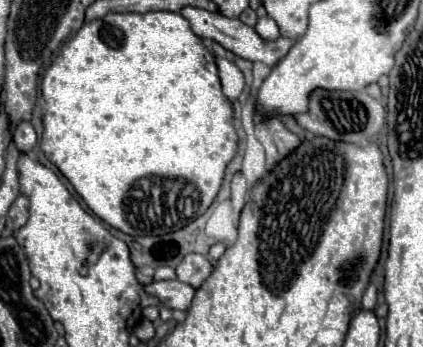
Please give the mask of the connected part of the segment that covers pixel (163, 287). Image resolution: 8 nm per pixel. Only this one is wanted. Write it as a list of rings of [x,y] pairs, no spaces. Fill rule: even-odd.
[[[154,281],[150,285],[144,285],[144,289],[150,293],[150,295],[156,295],[166,307],[170,309],[180,309],[180,311],[174,311],[174,319],[178,323],[182,323],[186,319],[186,313],[194,295],[196,295],[196,289],[188,283],[182,283],[182,281]]]

